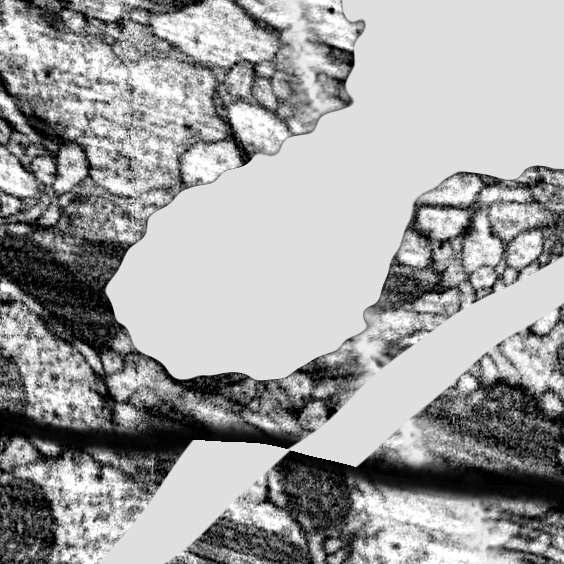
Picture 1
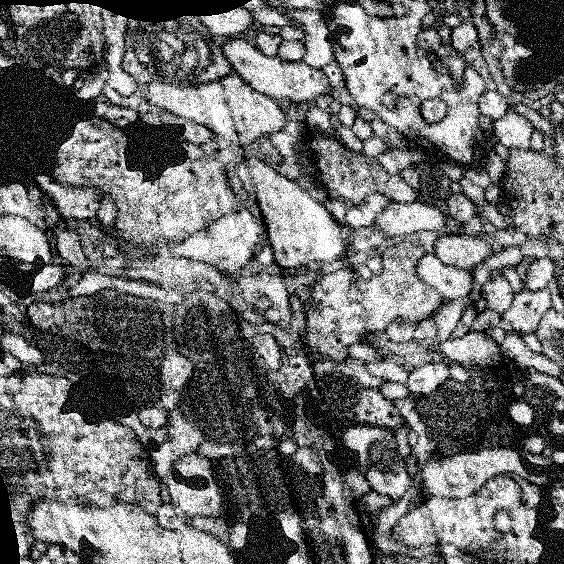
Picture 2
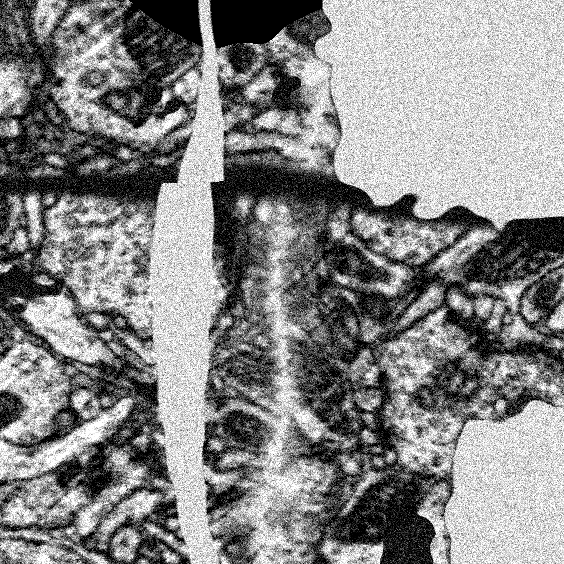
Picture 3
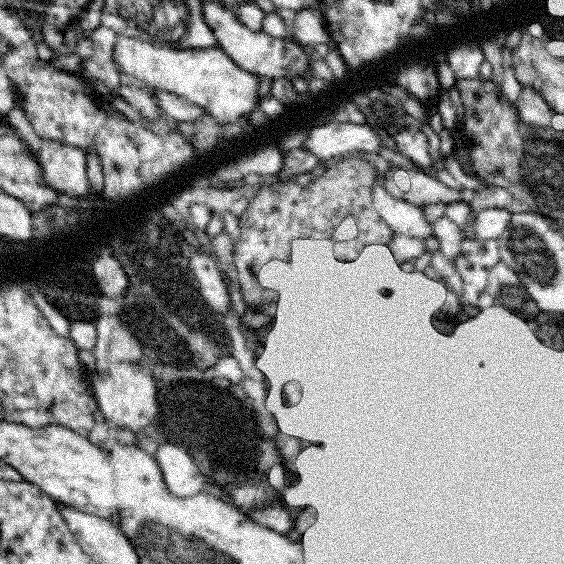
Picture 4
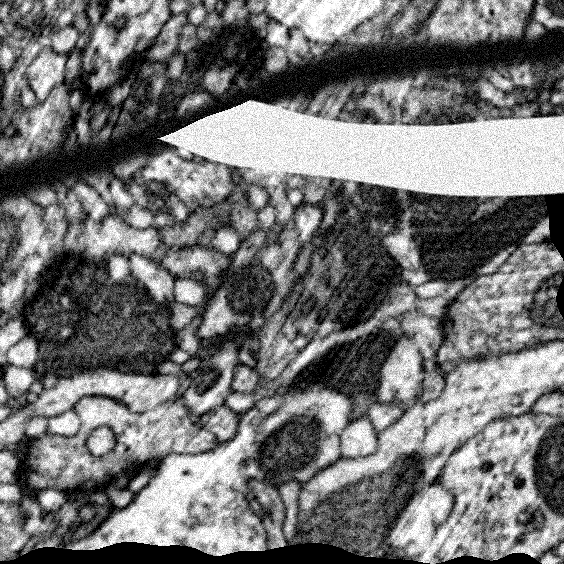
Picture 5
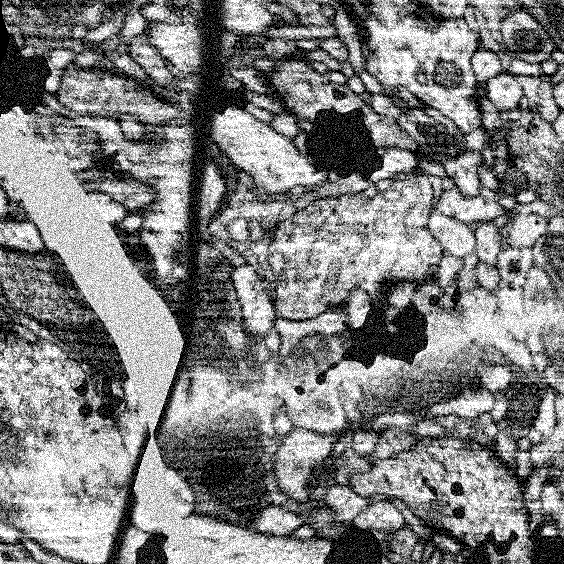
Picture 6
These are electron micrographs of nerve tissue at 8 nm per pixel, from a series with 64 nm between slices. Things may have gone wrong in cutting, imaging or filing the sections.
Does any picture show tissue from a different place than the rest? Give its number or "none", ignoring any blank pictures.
3

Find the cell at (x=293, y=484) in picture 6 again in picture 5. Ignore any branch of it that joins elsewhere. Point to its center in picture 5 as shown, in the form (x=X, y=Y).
(x=246, y=380)

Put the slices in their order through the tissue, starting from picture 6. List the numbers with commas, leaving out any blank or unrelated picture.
6, 4, 2, 5, 1

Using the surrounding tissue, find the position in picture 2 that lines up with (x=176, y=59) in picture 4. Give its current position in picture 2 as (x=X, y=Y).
(x=192, y=92)

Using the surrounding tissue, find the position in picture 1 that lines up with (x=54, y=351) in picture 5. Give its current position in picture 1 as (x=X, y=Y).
(x=536, y=459)

